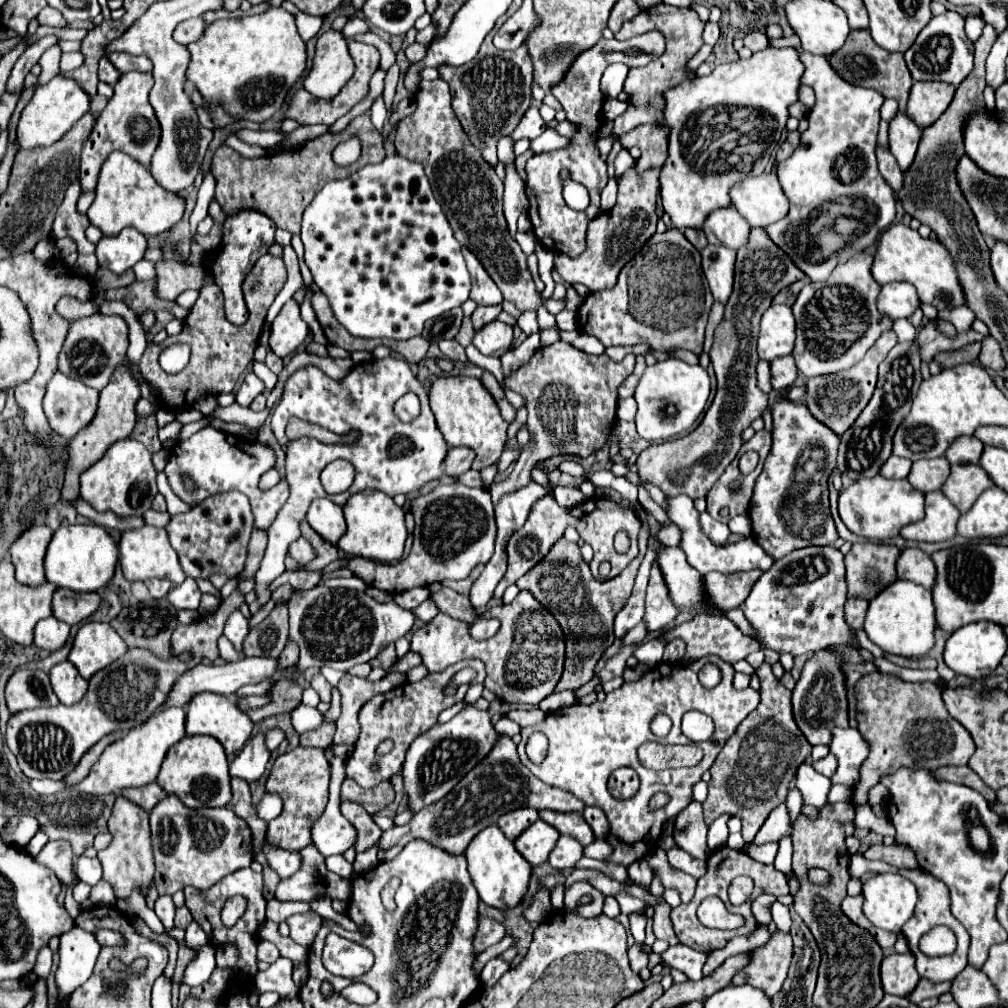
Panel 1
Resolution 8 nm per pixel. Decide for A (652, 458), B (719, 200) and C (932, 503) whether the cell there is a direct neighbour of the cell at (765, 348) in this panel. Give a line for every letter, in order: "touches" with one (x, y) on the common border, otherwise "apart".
A: touches (758, 333)
B: apart
C: apart

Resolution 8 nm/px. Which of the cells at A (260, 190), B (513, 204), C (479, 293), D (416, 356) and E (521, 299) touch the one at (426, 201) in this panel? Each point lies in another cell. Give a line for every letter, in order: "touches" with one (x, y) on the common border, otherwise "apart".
A: touches (333, 180)
B: apart
C: touches (467, 269)
D: touches (413, 337)
E: touches (433, 195)

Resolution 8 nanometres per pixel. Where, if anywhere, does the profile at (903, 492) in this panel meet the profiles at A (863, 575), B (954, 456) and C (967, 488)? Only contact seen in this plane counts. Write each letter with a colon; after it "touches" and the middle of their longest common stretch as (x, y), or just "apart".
A: touches (877, 542)
B: apart
C: apart

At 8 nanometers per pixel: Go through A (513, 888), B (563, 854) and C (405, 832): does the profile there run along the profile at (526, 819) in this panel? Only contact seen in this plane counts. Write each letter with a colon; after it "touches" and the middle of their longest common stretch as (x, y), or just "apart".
A: touches (503, 832)
B: apart
C: touches (516, 809)

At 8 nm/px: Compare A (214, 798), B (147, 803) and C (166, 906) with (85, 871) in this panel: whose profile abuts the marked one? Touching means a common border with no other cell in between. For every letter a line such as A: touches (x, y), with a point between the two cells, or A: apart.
A: apart
B: apart
C: apart

